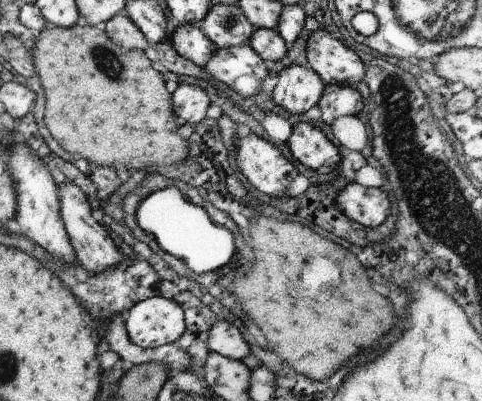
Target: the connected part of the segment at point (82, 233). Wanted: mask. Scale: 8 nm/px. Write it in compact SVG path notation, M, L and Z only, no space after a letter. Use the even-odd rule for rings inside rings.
M59 184L57 186L57 194L59 194L59 204L61 204L61 216L67 228L67 234L71 238L71 244L75 246L77 252L77 262L83 270L87 270L89 276L99 276L111 268L115 268L117 264L121 264L125 260L125 256L121 254L121 250L111 242L109 234L103 230L103 226L99 226L93 218L91 218L91 210L93 206L87 204L87 198L83 196L83 192L79 192L79 188L75 184Z

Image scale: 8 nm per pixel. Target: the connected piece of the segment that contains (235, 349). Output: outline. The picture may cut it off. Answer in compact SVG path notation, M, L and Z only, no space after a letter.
M221 318L215 320L215 324L207 332L207 348L209 352L239 362L249 354L249 344L243 340L239 330L229 322L223 322Z

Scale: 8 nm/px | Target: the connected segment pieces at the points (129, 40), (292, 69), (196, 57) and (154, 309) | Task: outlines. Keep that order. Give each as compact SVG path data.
M115 14L101 28L107 32L107 38L111 38L111 42L117 44L119 48L123 48L123 50L143 50L143 52L151 54L151 46L147 44L143 34L131 24L131 20L125 14Z
M287 66L277 74L271 102L287 114L305 114L323 98L325 84L309 66Z
M183 24L179 26L173 34L171 34L171 46L173 50L183 56L185 60L189 60L191 64L205 68L205 64L209 62L209 58L217 52L217 48L205 38L205 34L201 32L199 26L193 24Z
M149 298L135 304L123 314L127 336L143 350L169 346L183 330L183 310L179 302L165 298Z

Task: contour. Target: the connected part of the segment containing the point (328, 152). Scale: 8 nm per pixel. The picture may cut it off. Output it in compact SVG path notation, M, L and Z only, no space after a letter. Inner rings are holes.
M297 122L293 126L287 148L291 158L295 158L305 168L311 168L313 172L333 172L333 168L341 162L337 148L307 122Z

